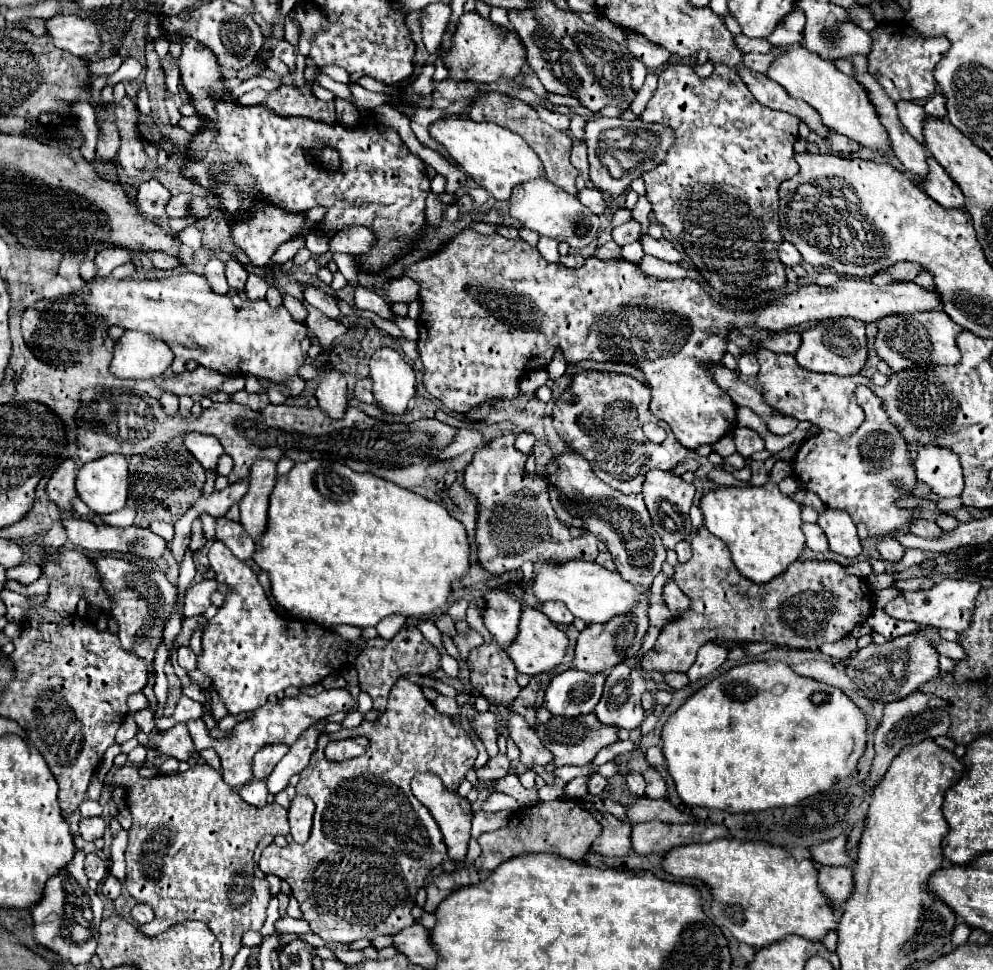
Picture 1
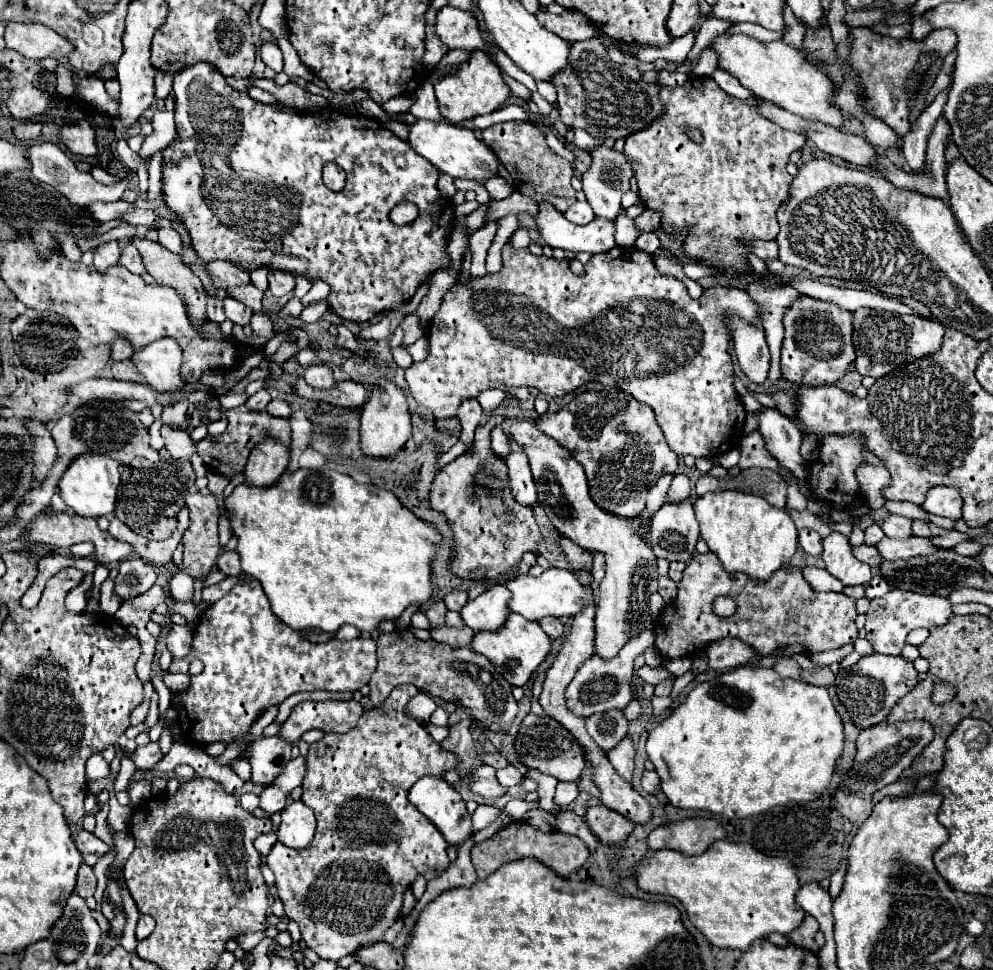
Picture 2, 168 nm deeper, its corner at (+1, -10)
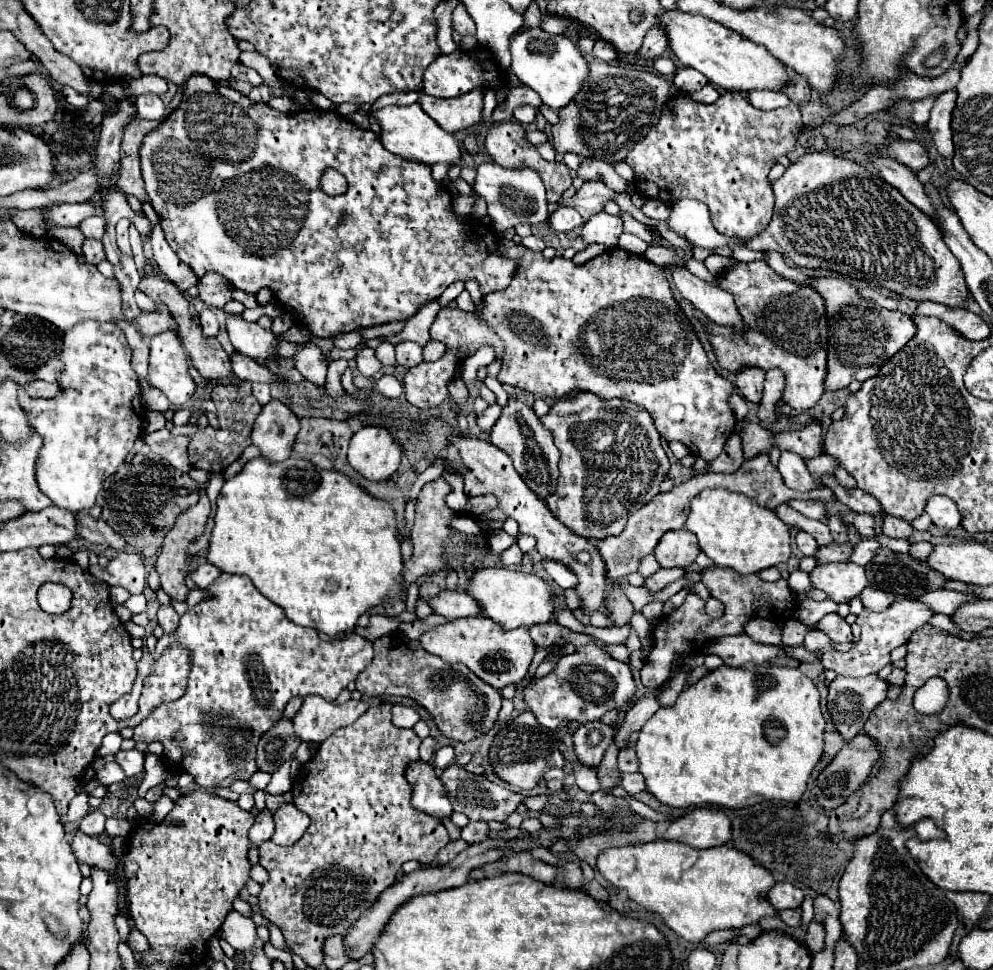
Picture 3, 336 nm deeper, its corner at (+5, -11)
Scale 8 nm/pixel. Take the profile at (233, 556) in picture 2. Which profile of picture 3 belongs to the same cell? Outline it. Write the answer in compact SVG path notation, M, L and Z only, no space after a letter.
M206 562L206 564L200 564L190 576L192 576L192 580L194 580L194 584L198 588L206 588L206 586L210 586L220 576L220 570Z

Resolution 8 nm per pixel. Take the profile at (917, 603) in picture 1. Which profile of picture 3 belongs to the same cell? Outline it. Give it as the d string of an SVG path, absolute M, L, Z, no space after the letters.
M900 598L896 600L886 612L868 612L864 610L862 614L858 614L856 624L862 626L862 636L860 642L848 650L848 652L824 652L820 656L820 664L824 666L824 670L834 670L836 674L842 676L868 676L868 674L876 674L880 668L884 668L890 662L890 652L902 644L908 642L908 638L912 636L912 632L916 632L920 626L924 626L930 618L934 616L934 612L924 606L918 600L910 600L910 598Z

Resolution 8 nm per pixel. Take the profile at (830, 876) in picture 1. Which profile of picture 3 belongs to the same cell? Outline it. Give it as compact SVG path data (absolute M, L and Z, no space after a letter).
M776 882L772 888L770 888L770 894L766 894L766 898L770 898L770 904L782 912L786 908L796 908L802 904L804 900L804 894L800 888L792 886L790 882Z

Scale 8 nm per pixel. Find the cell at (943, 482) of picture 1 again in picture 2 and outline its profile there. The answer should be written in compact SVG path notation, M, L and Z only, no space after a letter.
M940 485L940 487L930 489L930 493L926 493L926 501L922 503L922 509L932 515L960 519L962 517L962 497L956 489Z

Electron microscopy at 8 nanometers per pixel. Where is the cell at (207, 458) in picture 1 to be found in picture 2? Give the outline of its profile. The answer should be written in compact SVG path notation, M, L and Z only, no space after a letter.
M168 425L162 427L162 437L166 443L166 449L174 459L190 459L196 453L196 441L190 437L186 429L172 429Z

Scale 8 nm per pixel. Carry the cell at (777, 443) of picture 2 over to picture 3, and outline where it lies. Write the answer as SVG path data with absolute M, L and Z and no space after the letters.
M782 452L780 462L778 462L778 470L780 470L780 474L784 478L784 484L788 488L794 488L794 490L800 490L800 492L810 492L810 490L822 488L812 478L812 474L808 472L804 460L794 452Z

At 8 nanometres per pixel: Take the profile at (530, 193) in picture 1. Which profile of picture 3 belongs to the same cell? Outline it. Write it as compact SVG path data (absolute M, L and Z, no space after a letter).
M598 212L582 228L582 238L586 244L604 244L606 248L616 248L622 234L622 220L618 216Z

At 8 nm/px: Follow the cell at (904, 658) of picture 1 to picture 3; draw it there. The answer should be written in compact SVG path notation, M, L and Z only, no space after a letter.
M870 674L866 678L846 678L846 676L838 676L836 680L830 682L828 686L828 712L832 714L834 726L836 730L842 734L844 740L854 738L856 734L862 732L864 728L864 720L868 718L868 714L882 702L886 700L886 690L888 690L888 682L880 680L876 674Z

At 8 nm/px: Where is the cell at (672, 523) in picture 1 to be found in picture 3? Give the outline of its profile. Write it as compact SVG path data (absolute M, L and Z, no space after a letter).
M688 530L666 532L654 550L654 556L662 568L688 568L698 554L700 546Z

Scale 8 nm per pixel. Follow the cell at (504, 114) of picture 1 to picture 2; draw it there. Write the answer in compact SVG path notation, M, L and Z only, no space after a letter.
M506 121L506 123L496 123L496 127L484 129L482 131L482 141L486 141L488 147L492 147L506 169L510 171L514 179L514 187L532 199L548 201L552 203L558 211L566 211L570 205L576 203L576 191L572 189L570 181L574 175L572 163L560 155L556 155L544 135L530 123L530 121Z

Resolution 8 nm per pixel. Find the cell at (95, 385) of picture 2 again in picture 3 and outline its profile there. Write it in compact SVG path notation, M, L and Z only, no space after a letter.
M34 380L26 386L26 392L28 396L32 398L50 398L50 396L56 396L58 394L58 384L50 384L50 382L44 382L44 380Z

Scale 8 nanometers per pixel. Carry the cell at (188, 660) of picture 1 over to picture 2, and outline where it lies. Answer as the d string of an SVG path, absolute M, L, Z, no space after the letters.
M174 625L168 631L168 651L172 653L172 659L182 659L190 653L192 647L192 629L190 627L180 627Z

